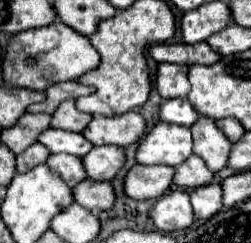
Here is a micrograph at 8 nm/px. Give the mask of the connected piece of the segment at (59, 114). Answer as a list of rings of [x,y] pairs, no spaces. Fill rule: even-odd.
[[[64,100],[56,112],[52,114],[50,128],[60,128],[60,130],[70,130],[70,132],[82,132],[86,124],[92,120],[90,114],[78,112],[74,106],[74,100]]]

